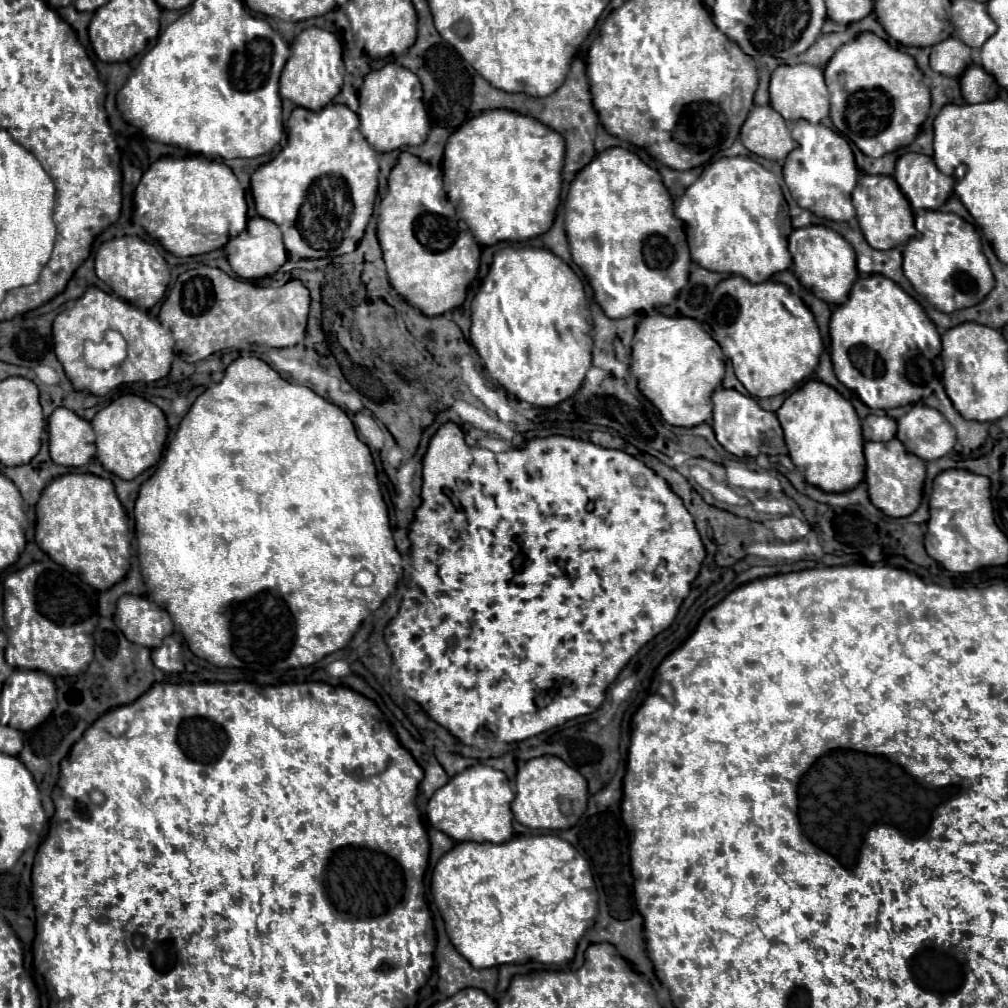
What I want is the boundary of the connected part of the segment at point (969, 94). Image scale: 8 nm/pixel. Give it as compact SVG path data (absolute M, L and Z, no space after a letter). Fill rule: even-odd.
M981 65L969 67L965 75L959 77L961 81L961 93L967 103L983 103L989 99L995 99L999 93L999 85Z

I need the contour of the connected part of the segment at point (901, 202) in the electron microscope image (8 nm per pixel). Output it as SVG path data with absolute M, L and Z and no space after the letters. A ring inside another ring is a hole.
M861 175L855 191L853 205L857 211L859 227L873 249L893 249L907 243L913 237L913 211L893 177L883 175Z

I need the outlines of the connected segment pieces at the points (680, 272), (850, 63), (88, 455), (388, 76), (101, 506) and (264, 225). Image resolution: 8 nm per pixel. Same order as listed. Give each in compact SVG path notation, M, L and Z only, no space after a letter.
M611 147L597 153L597 157L577 173L569 187L569 201L565 199L565 231L573 261L587 275L597 303L611 319L651 313L655 307L669 305L679 289L687 285L691 257L683 223L673 215L671 195L665 189L661 175L623 147Z
M861 33L855 41L839 47L825 65L825 83L833 107L833 125L867 157L883 157L911 145L931 105L929 87L915 59L893 49L875 33Z
M57 407L49 417L49 449L57 465L81 467L95 457L91 423L67 407Z
M387 63L385 67L365 75L359 91L359 109L353 113L359 119L359 133L379 153L393 151L403 145L421 145L431 128L417 75L397 63Z
M67 473L51 481L37 501L37 545L59 565L81 575L91 587L105 591L129 571L130 531L115 485L91 473Z
M261 217L249 219L247 229L225 245L225 255L231 269L243 279L259 279L259 277L273 275L287 261L287 251L283 247L283 237L279 227L273 221Z

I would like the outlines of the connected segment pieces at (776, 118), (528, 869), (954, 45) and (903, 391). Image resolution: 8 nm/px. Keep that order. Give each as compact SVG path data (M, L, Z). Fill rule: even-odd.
M753 107L739 133L741 143L755 155L769 161L783 161L795 147L791 131L773 107Z
M515 835L511 841L505 843L475 843L475 841L463 841L457 843L451 851L447 851L439 863L433 869L433 879L431 879L431 893L435 899L435 905L441 911L441 917L445 921L445 929L447 935L451 939L451 943L455 945L455 949L477 969L485 969L485 967L497 967L503 963L525 963L525 961L539 961L545 965L561 965L573 959L575 949L577 949L577 941L581 939L581 935L585 933L585 929L594 925L595 915L597 915L597 889L593 878L593 873L587 859L583 859L575 847L563 839L559 839L557 835Z
M949 37L931 47L931 69L941 75L959 77L969 63L971 49L957 37Z
M883 275L859 277L853 283L849 299L835 307L829 323L831 335L831 361L837 379L851 391L855 391L861 401L871 409L893 409L918 402L927 393L927 381L933 381L933 359L941 351L941 337L933 321L925 315L923 307L907 295L897 283L885 279Z

